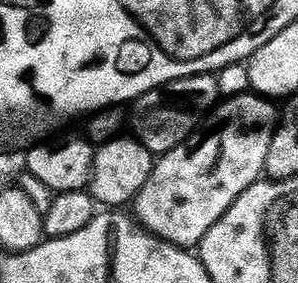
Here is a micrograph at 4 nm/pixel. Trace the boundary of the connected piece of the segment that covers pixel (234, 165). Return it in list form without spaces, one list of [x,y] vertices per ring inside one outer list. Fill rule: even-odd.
[[[252,92],[229,101],[226,99],[208,123],[210,126],[207,130],[202,129],[193,134],[182,145],[156,161],[152,175],[133,204],[138,222],[150,234],[173,246],[188,250],[198,247],[207,232],[228,212],[235,200],[264,177],[267,155],[279,120],[279,112],[277,114],[274,106],[276,105],[270,99]]]

